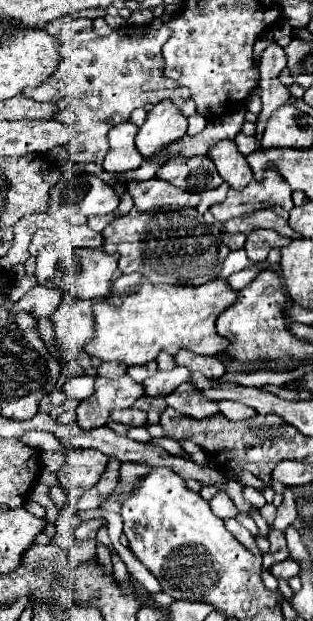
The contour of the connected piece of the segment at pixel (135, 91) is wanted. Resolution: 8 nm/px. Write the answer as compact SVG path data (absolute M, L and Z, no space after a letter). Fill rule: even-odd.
M63 16L49 23L45 30L59 38L61 60L53 76L37 86L25 88L23 96L43 102L59 102L65 96L71 96L71 108L77 114L75 136L65 144L71 160L77 164L95 162L101 164L109 152L107 132L115 124L127 122L129 114L135 108L145 106L147 102L161 102L171 98L183 116L195 114L195 102L183 86L169 82L163 76L163 54L161 46L169 38L169 26L151 28L151 26L123 26L113 30L109 36L97 36L93 32L93 20L89 18L71 18ZM125 28L125 30L123 30ZM145 28L145 30L141 30ZM103 148L103 150L101 150Z

